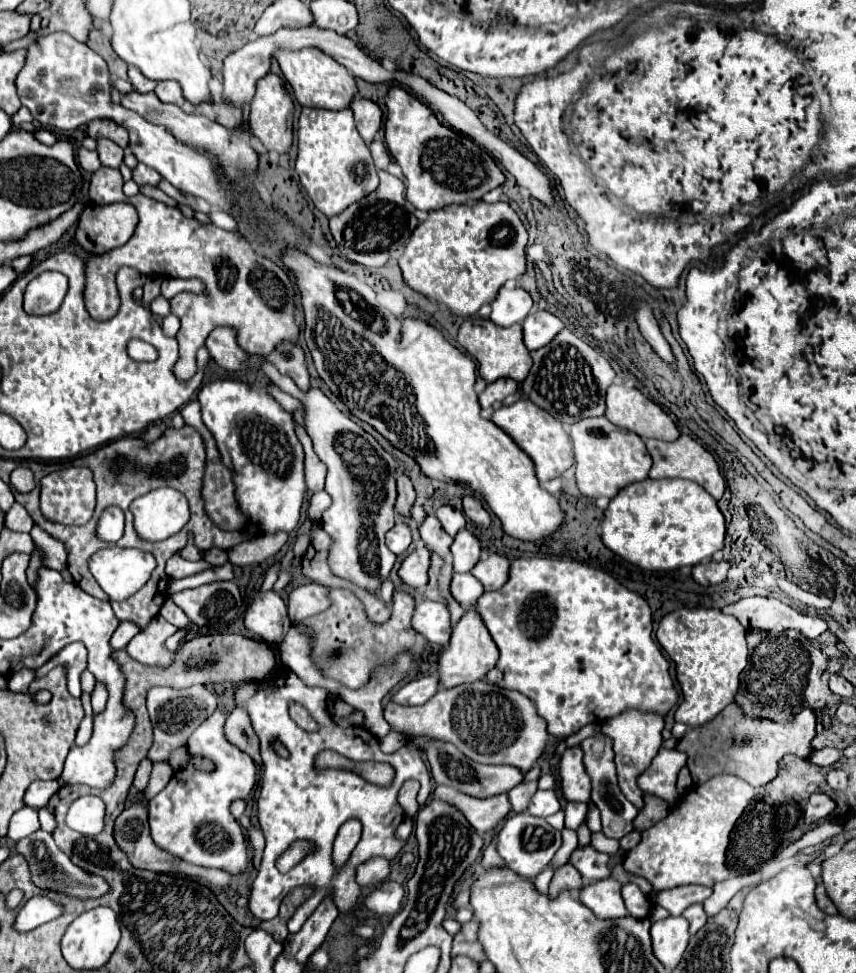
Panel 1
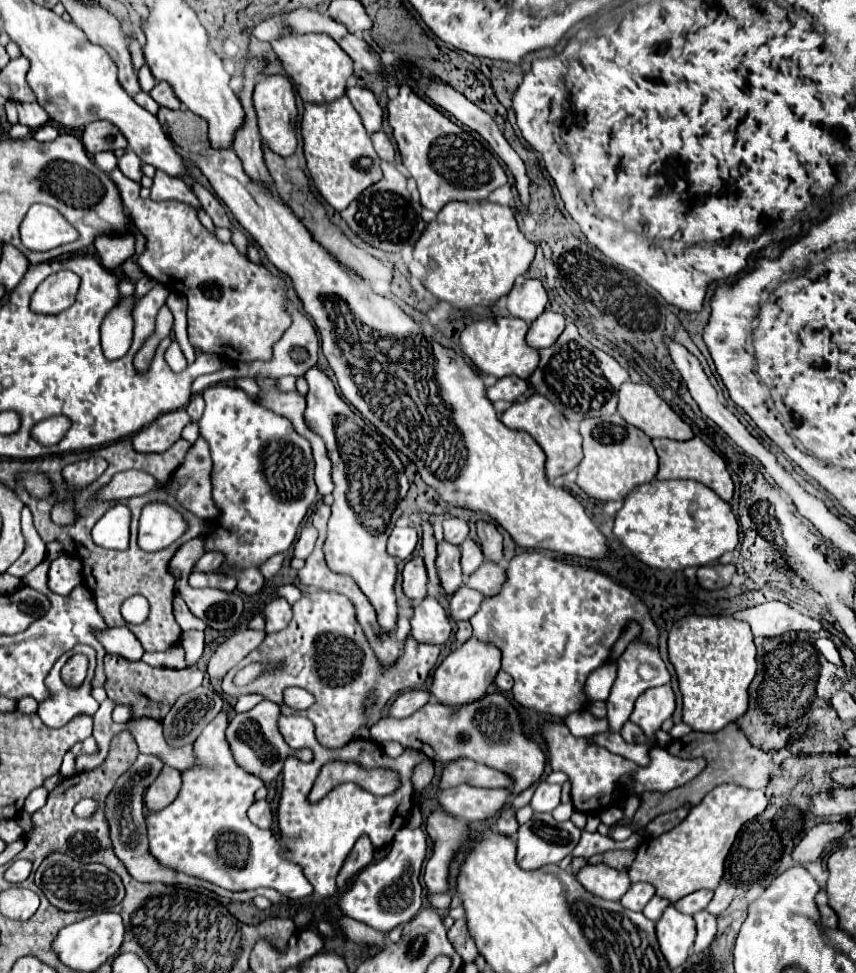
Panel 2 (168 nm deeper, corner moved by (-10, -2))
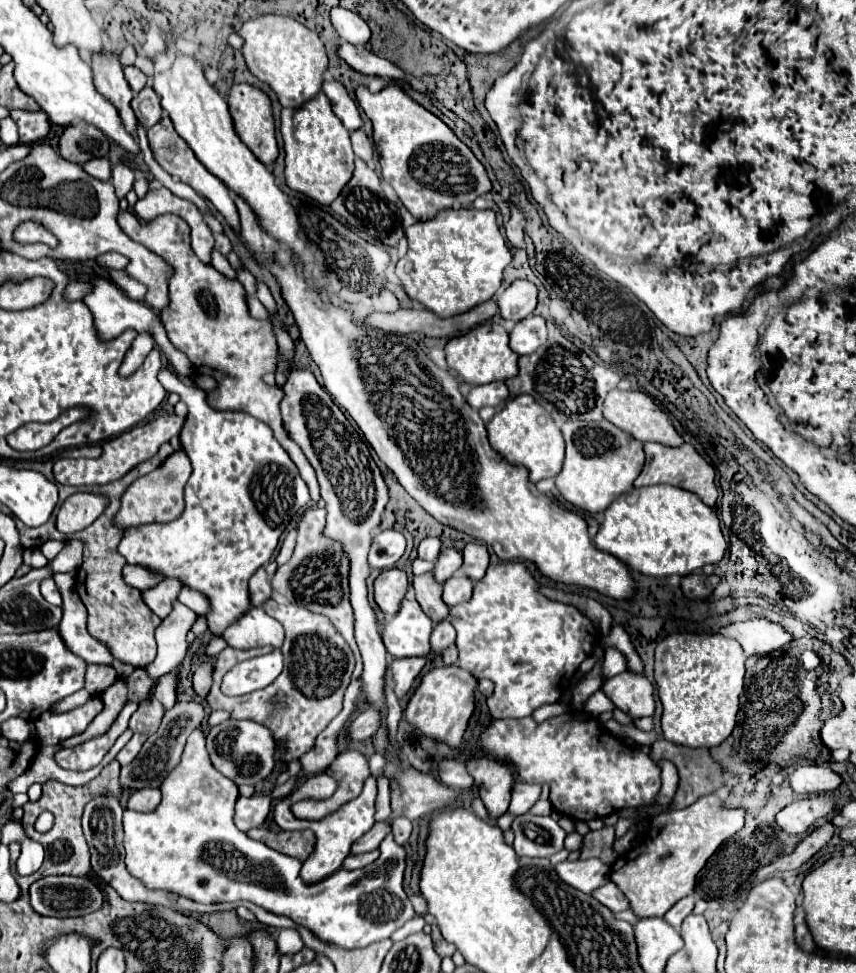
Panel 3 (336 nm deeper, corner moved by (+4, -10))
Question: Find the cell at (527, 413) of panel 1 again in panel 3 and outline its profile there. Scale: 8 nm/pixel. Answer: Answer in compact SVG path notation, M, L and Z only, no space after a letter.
M519 395L507 401L505 409L495 413L495 417L487 423L487 431L493 449L497 449L509 463L525 465L529 469L531 483L555 477L561 471L565 459L563 435L551 415L531 395Z

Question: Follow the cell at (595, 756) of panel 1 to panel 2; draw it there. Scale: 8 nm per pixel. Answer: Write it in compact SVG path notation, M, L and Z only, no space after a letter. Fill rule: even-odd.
M639 637L633 639L633 641L627 645L625 653L619 657L617 663L619 663L617 679L615 679L615 683L613 683L613 687L611 687L611 695L609 695L609 699L607 699L607 719L609 719L609 725L611 725L611 731L613 731L613 733L621 731L623 723L629 719L629 715L631 715L631 711L633 711L633 705L635 705L637 697L639 697L647 687L665 685L665 683L669 683L669 679L671 679L671 675L669 675L667 667L665 667L665 663L663 663L663 659L659 657L659 649L657 649L655 645L651 645L651 643L641 641ZM641 671L651 671L653 675L651 675L649 679L645 679L645 677L641 675Z

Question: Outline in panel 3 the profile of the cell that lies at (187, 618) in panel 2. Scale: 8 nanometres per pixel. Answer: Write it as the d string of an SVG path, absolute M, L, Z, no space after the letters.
M163 579L157 587L143 591L143 601L149 605L151 611L155 611L157 617L165 619L171 611L173 599L177 599L183 583L179 579Z

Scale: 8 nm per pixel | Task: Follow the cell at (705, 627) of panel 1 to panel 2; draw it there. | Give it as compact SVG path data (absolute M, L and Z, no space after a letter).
M699 615L679 619L669 631L669 659L683 695L683 723L693 731L715 733L745 715L749 685L757 670L756 656L751 627L743 621Z

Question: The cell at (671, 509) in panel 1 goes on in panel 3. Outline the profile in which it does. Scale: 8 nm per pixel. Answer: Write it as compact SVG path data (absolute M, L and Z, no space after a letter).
M651 485L631 489L615 499L595 535L595 547L615 555L631 569L651 575L689 575L707 563L719 563L727 549L719 519L711 507L691 491L673 485Z

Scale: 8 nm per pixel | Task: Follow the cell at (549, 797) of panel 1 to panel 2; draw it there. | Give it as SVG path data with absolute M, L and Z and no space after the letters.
M539 781L529 805L533 807L533 811L553 811L559 805L559 799L561 799L561 787L559 785Z

